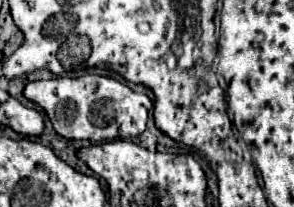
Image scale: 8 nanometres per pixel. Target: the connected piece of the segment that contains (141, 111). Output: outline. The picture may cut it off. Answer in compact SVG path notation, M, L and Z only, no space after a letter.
M98 74L80 78L36 80L24 88L24 96L38 104L54 124L54 130L70 140L108 142L116 138L134 138L146 130L152 100L146 94L130 90L126 84Z

